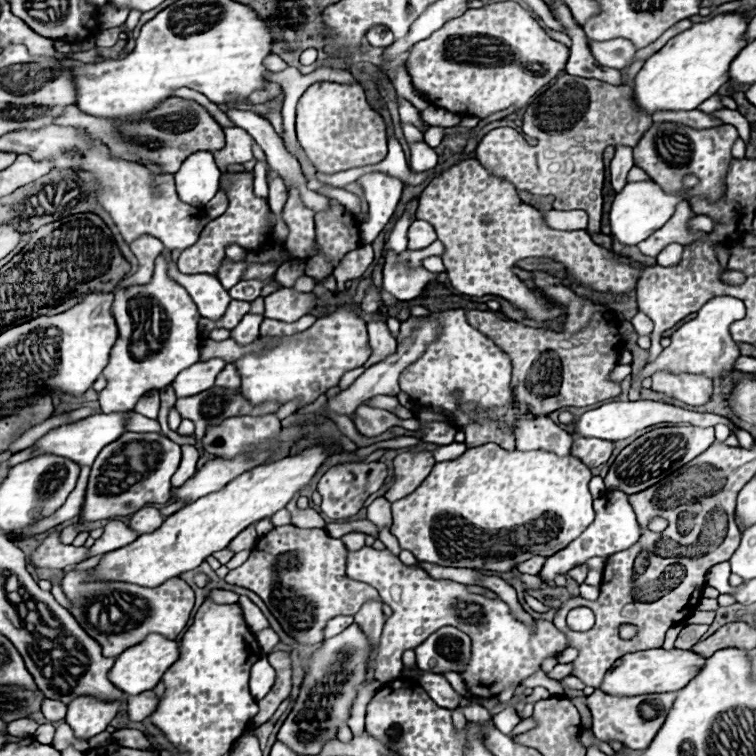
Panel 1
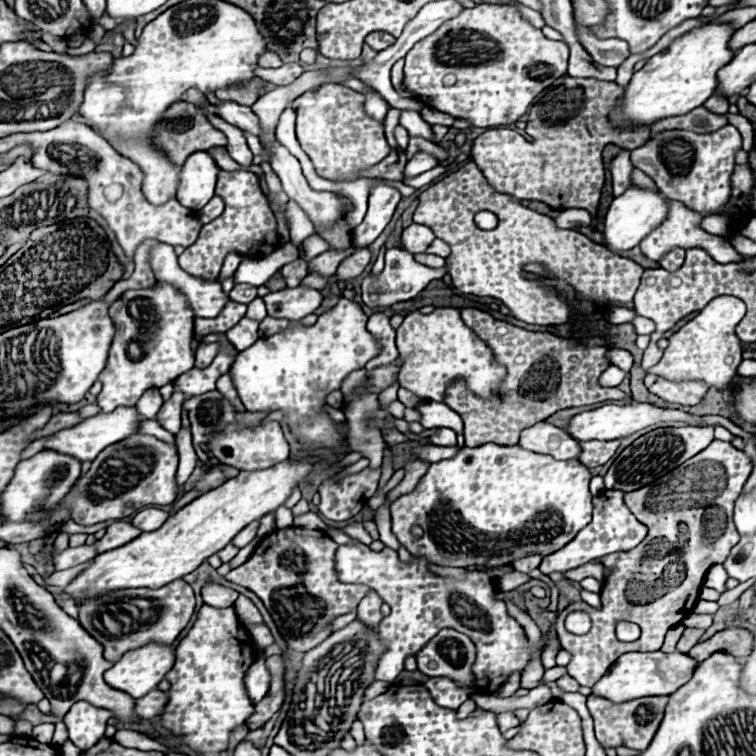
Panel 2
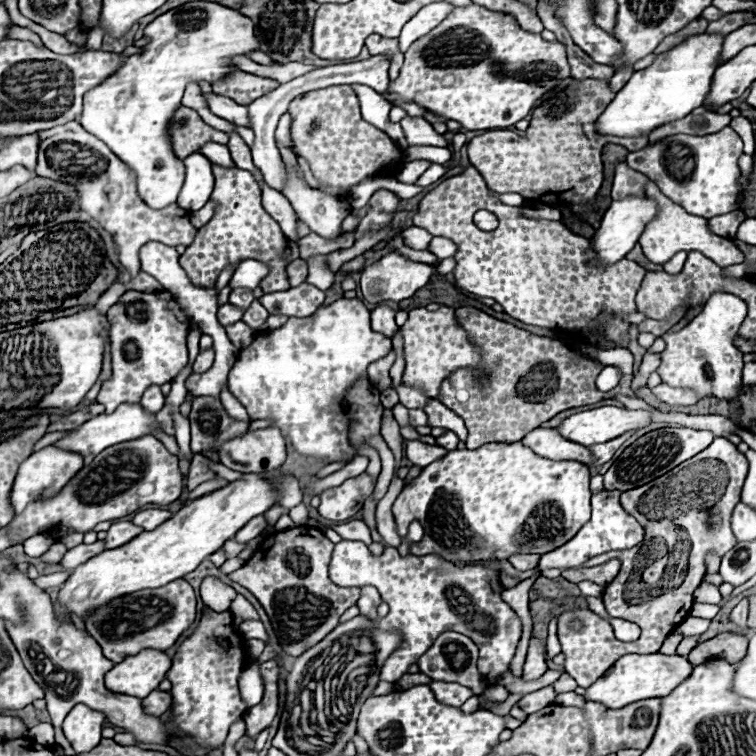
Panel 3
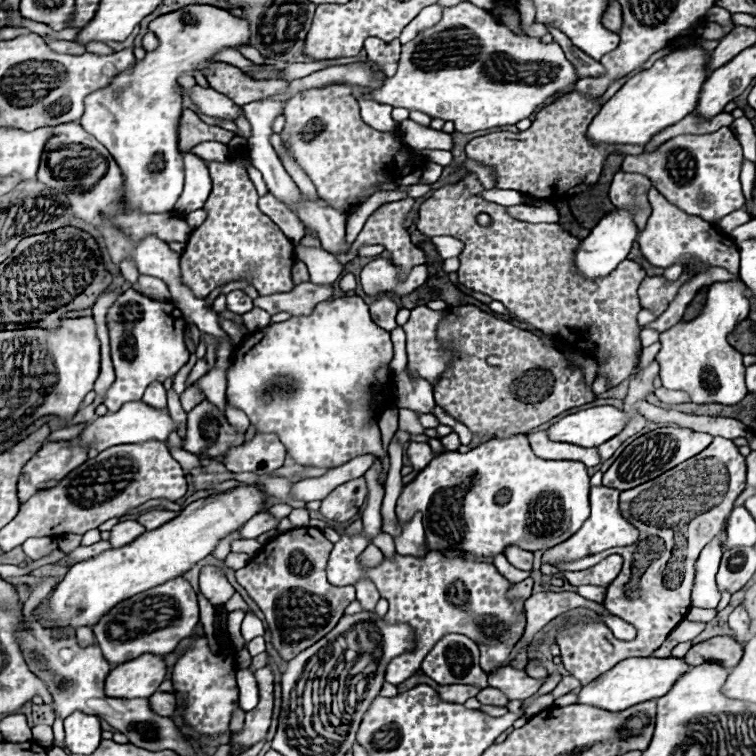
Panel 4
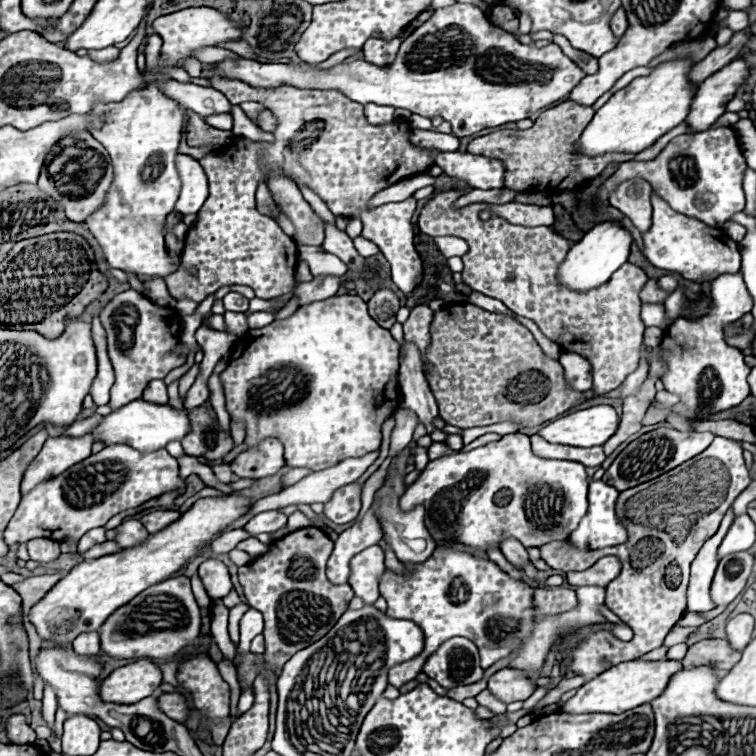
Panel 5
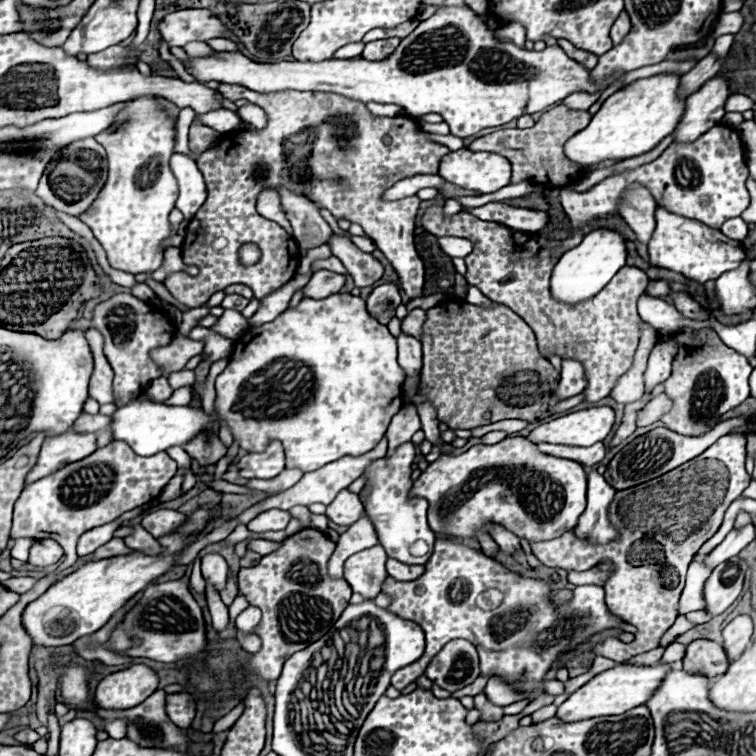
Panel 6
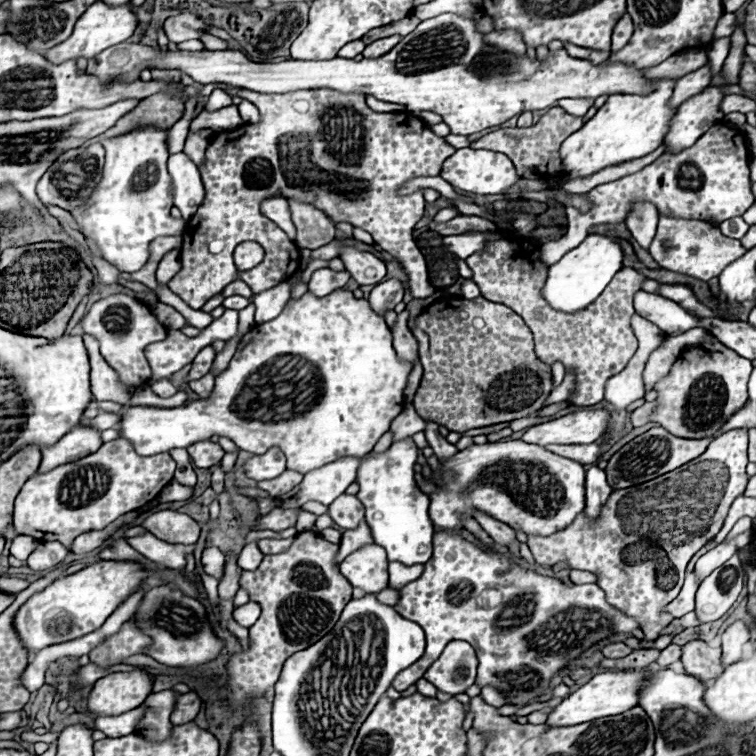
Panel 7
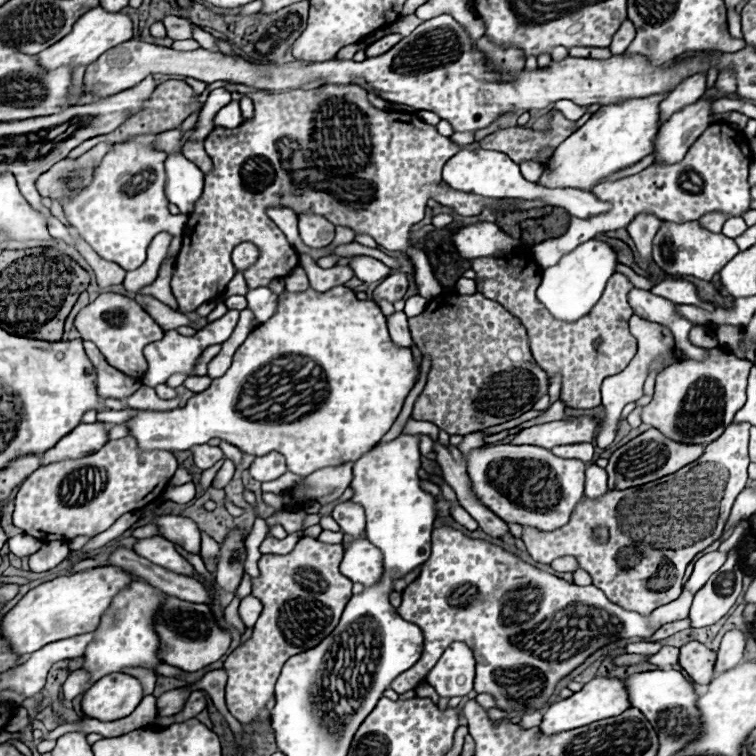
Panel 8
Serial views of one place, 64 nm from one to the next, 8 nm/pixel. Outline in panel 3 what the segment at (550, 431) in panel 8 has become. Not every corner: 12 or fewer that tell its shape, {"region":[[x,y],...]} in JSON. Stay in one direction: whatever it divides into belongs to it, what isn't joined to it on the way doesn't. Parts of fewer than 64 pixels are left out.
{"region":[[600,406],[568,416],[556,430],[582,446],[650,424],[646,410]]}

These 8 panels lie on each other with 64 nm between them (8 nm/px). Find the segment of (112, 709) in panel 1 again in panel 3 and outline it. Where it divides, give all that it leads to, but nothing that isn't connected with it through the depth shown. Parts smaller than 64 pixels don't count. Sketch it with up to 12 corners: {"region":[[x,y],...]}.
{"region":[[80,704],[62,728],[74,752],[100,744],[102,712]]}

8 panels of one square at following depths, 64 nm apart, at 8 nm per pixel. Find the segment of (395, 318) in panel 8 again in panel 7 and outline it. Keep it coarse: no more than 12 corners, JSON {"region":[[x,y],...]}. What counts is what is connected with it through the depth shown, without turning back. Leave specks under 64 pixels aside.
{"region":[[408,311],[396,316],[392,342],[402,360],[418,358],[418,342],[408,330]]}

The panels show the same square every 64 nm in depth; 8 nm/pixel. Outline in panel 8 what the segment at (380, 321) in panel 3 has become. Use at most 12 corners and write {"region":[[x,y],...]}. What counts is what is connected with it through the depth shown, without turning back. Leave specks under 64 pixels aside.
{"region":[[408,274],[388,276],[374,290],[374,302],[400,300],[406,294]]}

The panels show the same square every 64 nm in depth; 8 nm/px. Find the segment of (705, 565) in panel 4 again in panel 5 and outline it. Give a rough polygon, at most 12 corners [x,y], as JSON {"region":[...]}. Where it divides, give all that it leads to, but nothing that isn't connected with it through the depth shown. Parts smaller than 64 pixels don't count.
{"region":[[726,512],[718,532],[700,548],[686,590],[686,612],[706,612],[716,550],[732,526]]}

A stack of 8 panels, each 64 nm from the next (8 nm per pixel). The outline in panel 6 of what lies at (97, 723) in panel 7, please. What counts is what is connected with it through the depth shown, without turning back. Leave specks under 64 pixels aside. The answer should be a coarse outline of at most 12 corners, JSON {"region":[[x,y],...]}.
{"region":[[102,720],[110,738],[126,736],[128,720]]}

